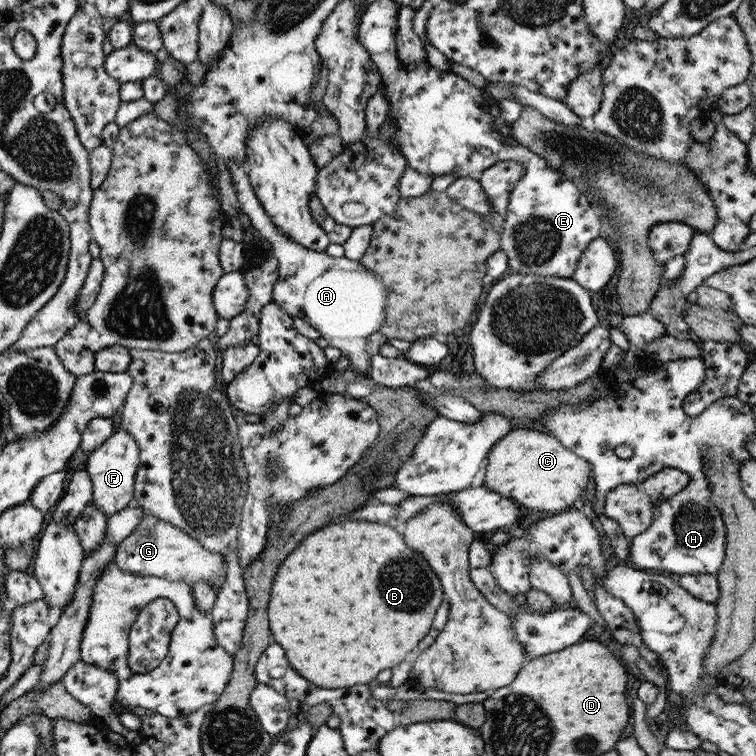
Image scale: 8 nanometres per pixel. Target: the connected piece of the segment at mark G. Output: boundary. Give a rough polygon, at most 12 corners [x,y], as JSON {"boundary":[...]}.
{"boundary":[[142,510],[122,571],[222,588],[224,556]]}

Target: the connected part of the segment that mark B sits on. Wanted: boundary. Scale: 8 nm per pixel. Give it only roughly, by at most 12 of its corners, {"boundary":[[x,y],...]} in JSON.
{"boundary":[[346,519],[280,566],[275,642],[373,684],[445,594],[393,524]]}

